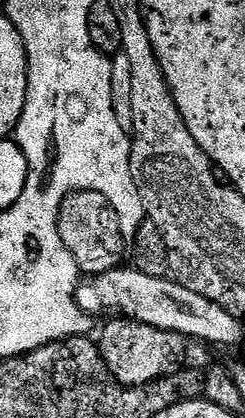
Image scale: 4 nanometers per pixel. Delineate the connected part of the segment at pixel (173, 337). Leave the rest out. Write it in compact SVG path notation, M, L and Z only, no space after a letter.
M113 318L99 335L99 347L103 354L103 362L107 362L107 370L125 388L134 388L155 382L164 376L170 376L186 367L185 355L191 347L184 336L159 330L155 326L147 326L138 320Z

